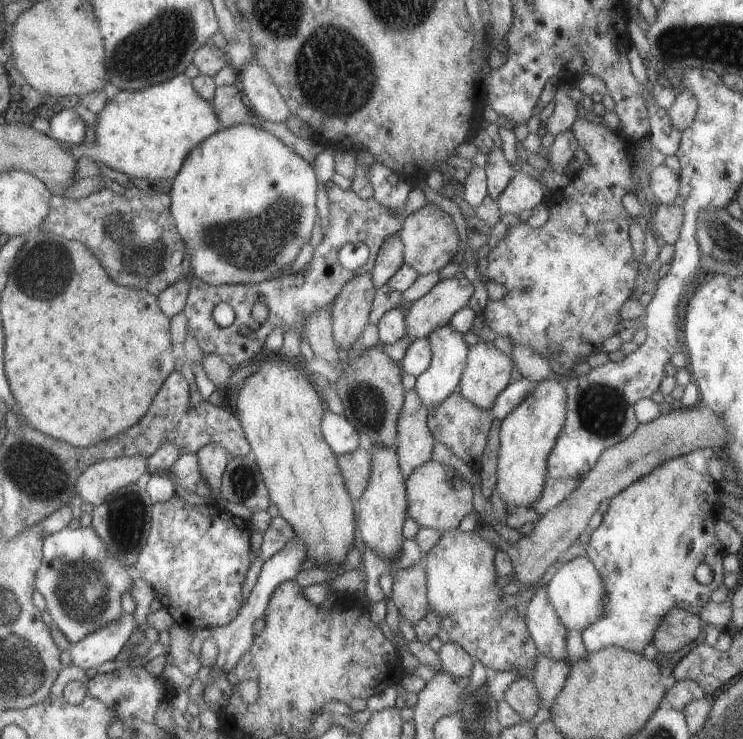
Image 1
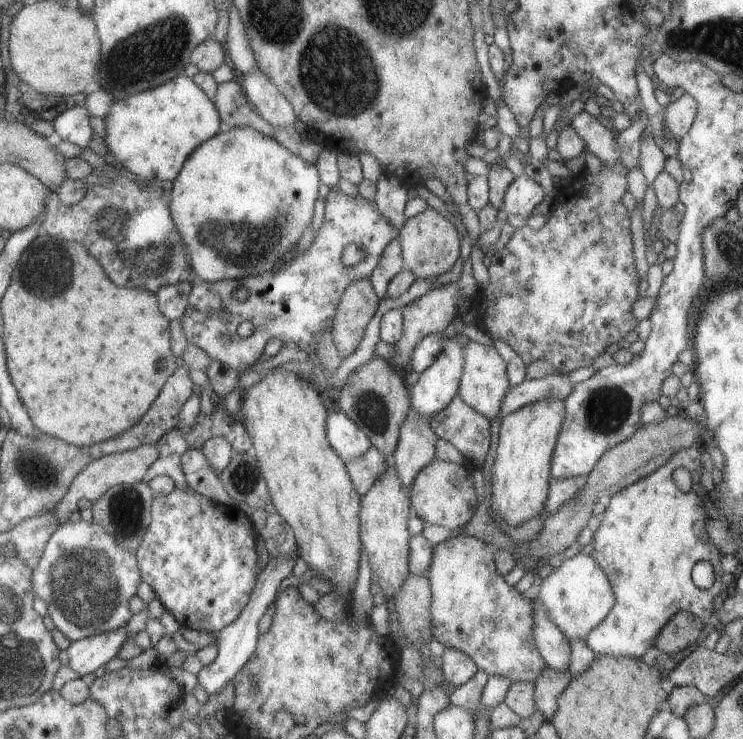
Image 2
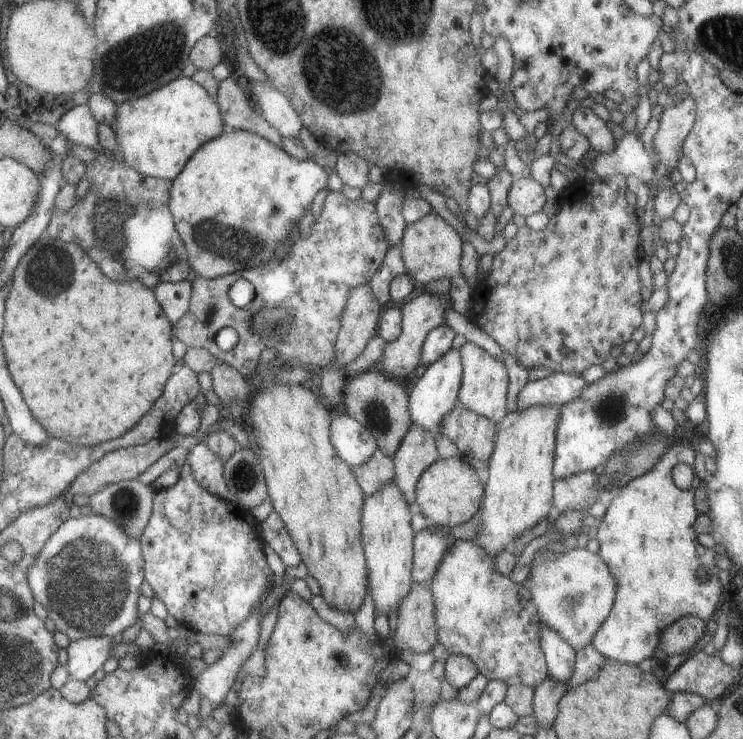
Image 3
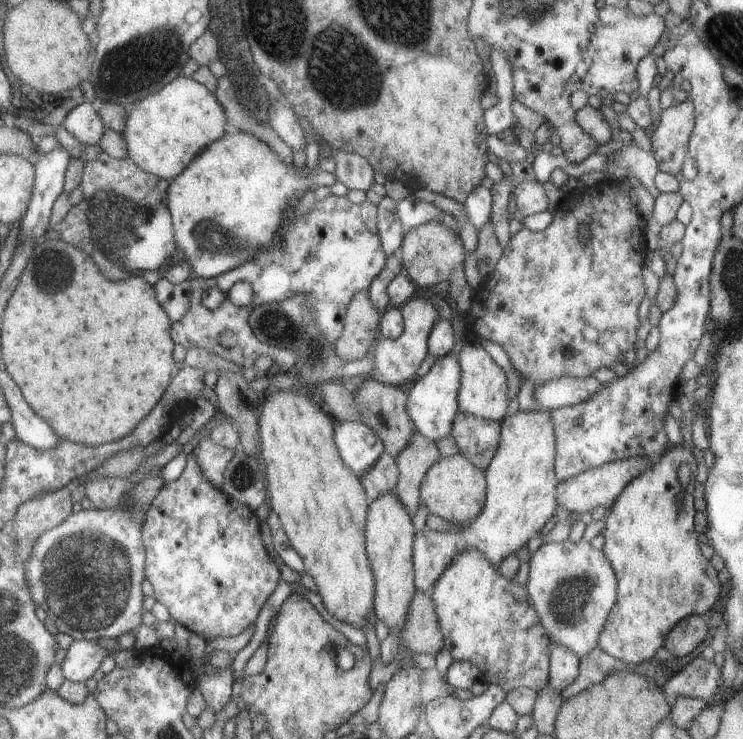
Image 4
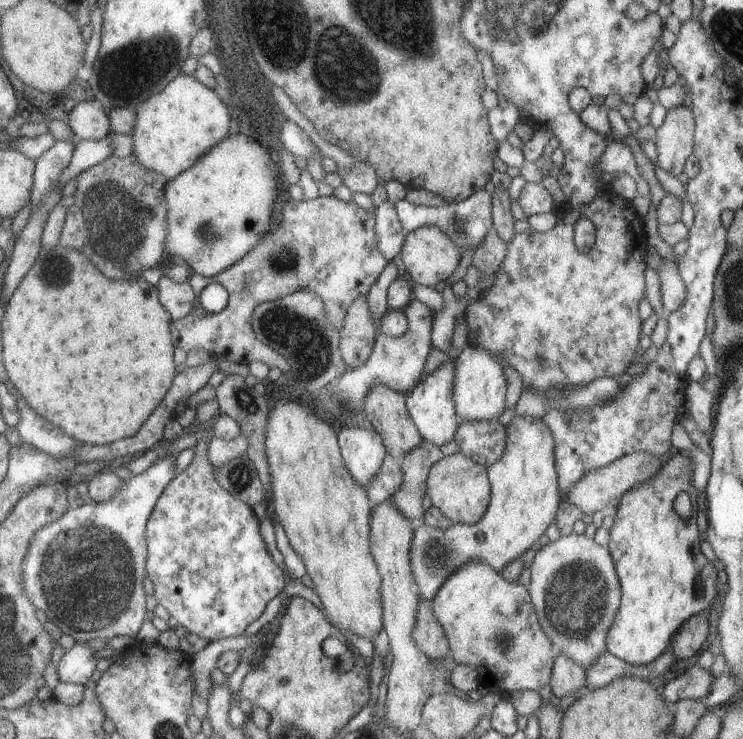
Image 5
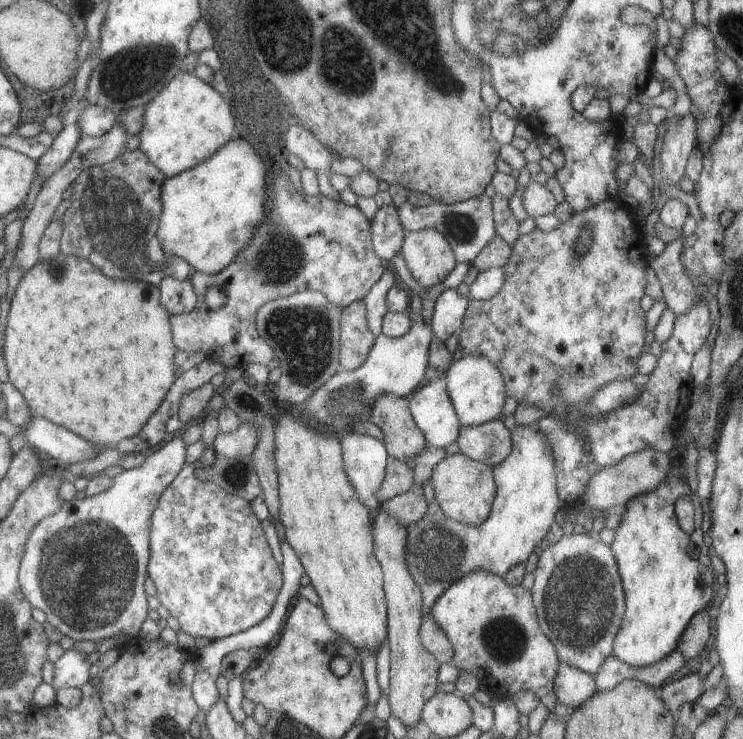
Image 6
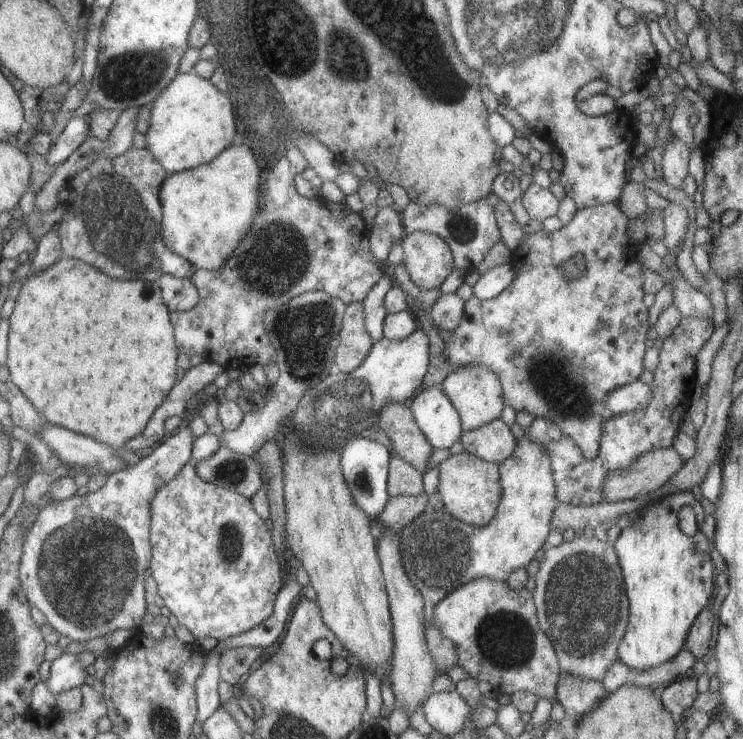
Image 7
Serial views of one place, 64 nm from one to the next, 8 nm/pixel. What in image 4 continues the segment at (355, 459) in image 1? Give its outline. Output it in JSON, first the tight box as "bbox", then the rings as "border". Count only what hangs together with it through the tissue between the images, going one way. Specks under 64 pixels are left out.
{"bbox":[358,450,399,500],"border":[[[383,450],[376,462],[372,463],[358,478],[370,500],[394,490],[399,479],[396,459]]]}

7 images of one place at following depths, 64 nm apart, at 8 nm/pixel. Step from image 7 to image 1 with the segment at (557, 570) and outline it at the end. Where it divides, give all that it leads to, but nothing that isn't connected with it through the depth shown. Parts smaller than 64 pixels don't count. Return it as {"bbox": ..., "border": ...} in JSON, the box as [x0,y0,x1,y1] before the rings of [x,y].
{"bbox":[547,556,605,629],"border":[[[577,556],[565,563],[556,571],[547,583],[547,595],[558,613],[560,622],[568,629],[585,629],[592,624],[603,612],[603,598],[605,595],[599,572],[590,562],[588,556]]]}

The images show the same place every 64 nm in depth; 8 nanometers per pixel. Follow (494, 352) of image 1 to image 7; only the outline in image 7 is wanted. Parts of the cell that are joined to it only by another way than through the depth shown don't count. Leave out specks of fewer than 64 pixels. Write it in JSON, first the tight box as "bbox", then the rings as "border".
{"bbox":[442,363,506,431],"border":[[[470,363],[454,367],[443,380],[442,386],[460,415],[464,431],[471,431],[488,424],[491,420],[500,419],[502,408],[506,404],[503,386],[496,373],[488,366]]]}

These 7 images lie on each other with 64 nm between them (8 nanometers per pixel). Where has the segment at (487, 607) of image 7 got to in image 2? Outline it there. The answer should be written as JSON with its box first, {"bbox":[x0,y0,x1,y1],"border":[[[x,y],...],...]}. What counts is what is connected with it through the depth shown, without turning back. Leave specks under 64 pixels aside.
{"bbox":[427,533,546,683],"border":[[[464,533],[435,545],[427,572],[431,588],[432,638],[446,647],[464,651],[479,669],[485,670],[489,675],[508,677],[512,683],[534,683],[546,664],[534,640],[532,600],[523,598],[521,592],[504,581],[504,577],[498,572],[494,553],[493,546]]]}

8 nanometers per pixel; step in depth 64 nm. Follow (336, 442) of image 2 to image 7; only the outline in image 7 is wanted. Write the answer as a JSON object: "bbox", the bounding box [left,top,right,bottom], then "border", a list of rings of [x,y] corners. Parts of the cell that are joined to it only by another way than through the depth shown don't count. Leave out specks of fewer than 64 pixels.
{"bbox":[341,434,391,521],"border":[[[361,434],[346,441],[341,450],[341,467],[348,488],[356,504],[373,521],[384,510],[386,501],[390,498],[387,491],[387,480],[391,457],[389,448],[375,440],[363,437]]]}

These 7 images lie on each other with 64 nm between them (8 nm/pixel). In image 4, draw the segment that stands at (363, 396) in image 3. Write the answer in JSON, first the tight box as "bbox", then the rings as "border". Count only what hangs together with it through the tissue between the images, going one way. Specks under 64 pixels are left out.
{"bbox":[348,377,417,458],"border":[[[368,377],[357,386],[355,393],[350,397],[357,404],[358,412],[348,413],[348,419],[362,421],[369,426],[380,437],[384,450],[396,458],[417,430],[407,409],[407,398],[408,395],[400,386],[389,385]]]}

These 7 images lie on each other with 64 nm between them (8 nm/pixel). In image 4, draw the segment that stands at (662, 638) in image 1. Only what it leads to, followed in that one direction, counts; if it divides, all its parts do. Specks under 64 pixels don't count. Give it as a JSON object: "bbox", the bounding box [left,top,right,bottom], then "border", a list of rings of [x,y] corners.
{"bbox":[663,615,708,658],"border":[[[690,615],[677,622],[664,637],[663,646],[672,658],[692,654],[708,634],[706,617]]]}

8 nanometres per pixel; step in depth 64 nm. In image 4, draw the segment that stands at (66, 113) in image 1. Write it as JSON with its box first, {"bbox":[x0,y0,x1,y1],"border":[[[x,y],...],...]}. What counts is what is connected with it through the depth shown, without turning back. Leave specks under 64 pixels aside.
{"bbox":[62,103,105,145],"border":[[[82,103],[74,107],[62,126],[84,145],[98,145],[105,128],[94,103]]]}

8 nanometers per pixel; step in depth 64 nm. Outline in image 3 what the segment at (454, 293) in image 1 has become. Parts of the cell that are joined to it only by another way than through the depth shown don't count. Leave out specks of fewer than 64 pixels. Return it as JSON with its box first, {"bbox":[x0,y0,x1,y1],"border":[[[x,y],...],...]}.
{"bbox":[378,292,452,378],"border":[[[438,292],[422,293],[400,305],[403,312],[403,332],[395,341],[385,344],[382,358],[378,362],[380,371],[389,377],[404,378],[419,366],[421,346],[427,334],[437,326],[446,324],[444,316],[448,310],[452,309],[450,306],[452,299],[451,297],[448,298],[448,295]]]}

